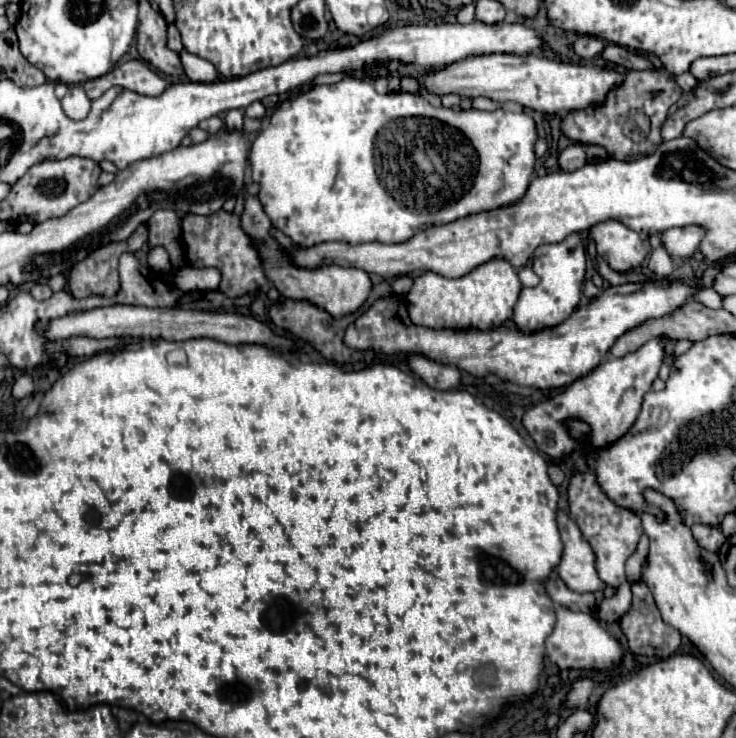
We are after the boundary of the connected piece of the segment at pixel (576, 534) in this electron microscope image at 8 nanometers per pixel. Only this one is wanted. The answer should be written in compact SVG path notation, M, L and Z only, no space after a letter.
M560 512L558 528L562 532L564 552L560 564L556 566L556 574L574 592L604 590L606 584L602 584L602 580L598 578L594 550L590 548L590 544L586 544L586 540L582 540L582 532L578 524L574 524L564 512Z

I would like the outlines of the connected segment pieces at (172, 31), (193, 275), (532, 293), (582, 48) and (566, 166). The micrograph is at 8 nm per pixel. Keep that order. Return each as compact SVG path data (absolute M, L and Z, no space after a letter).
M168 24L168 30L166 30L166 46L174 52L180 52L182 50L182 40L180 40L180 32L176 30L174 24Z
M184 266L176 274L176 288L182 292L192 290L218 290L218 284L222 280L222 274L218 268L192 268Z
M578 234L566 236L558 244L544 244L534 250L532 270L540 278L534 288L522 288L514 306L514 322L522 332L536 332L564 322L580 300L580 286L586 276L586 250Z
M578 36L578 40L574 42L574 52L580 58L592 58L592 56L600 54L602 48L604 48L604 42L594 36Z
M570 144L566 150L562 150L558 162L560 162L560 168L564 172L574 172L574 170L582 168L586 164L584 146L582 144Z

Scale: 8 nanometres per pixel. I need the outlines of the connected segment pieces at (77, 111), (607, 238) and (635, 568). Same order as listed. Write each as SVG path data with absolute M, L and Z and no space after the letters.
M70 86L68 94L62 98L62 110L72 120L82 120L90 112L90 100L86 98L84 90L80 86Z
M614 220L592 226L590 238L596 242L598 254L616 272L630 272L638 268L650 250L646 234L638 234Z
M643 533L635 553L630 556L626 562L626 574L629 582L637 581L641 578L642 566L648 555L649 540L648 537Z

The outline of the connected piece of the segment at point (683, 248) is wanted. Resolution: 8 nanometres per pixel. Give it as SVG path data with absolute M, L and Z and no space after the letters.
M702 226L670 228L662 236L662 244L670 256L692 256L702 242L706 230Z

